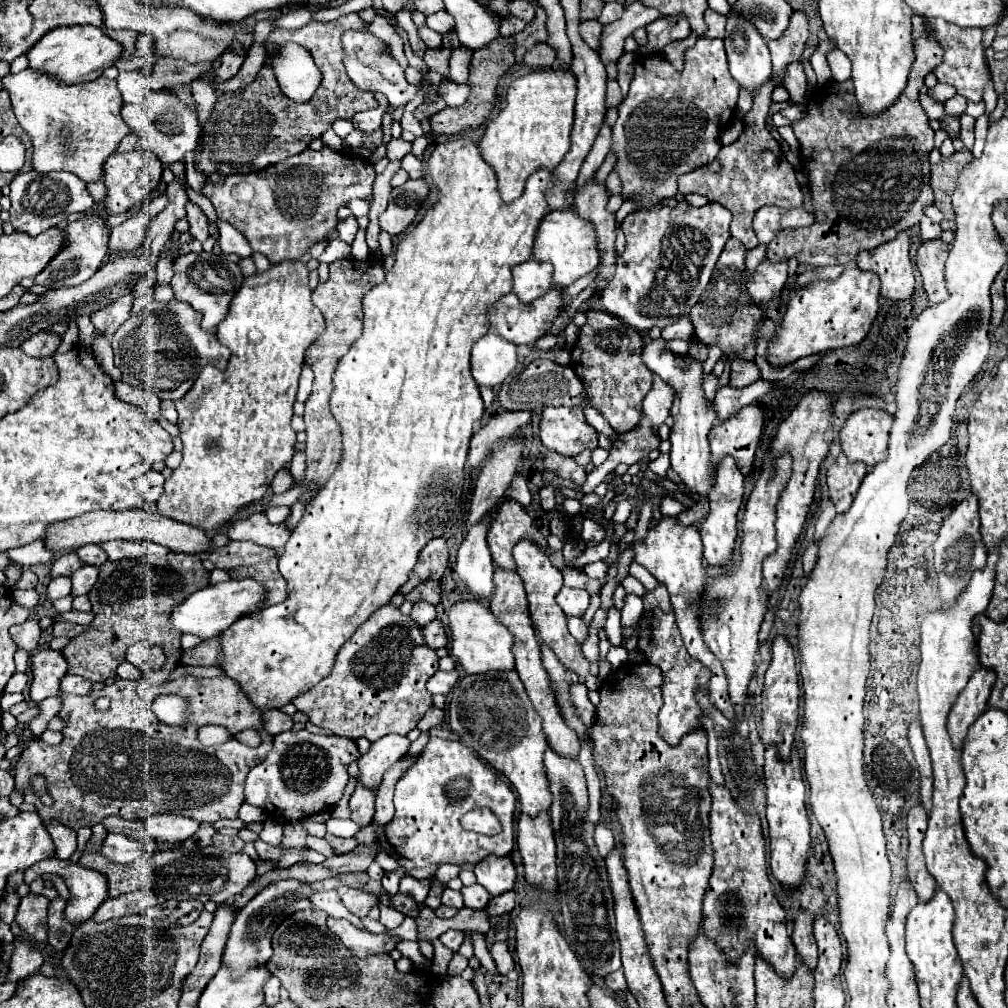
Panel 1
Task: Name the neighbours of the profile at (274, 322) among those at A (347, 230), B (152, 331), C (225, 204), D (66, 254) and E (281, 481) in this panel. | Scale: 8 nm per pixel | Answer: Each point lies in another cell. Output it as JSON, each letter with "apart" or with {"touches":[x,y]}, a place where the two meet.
{"A":"apart","B":{"touches":[210,364]},"C":{"touches":[288,259]},"D":"apart","E":{"touches":[275,474]}}

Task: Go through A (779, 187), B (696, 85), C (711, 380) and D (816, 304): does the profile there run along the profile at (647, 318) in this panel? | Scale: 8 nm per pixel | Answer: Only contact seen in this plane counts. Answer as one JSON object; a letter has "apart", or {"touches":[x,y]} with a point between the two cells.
{"A":{"touches":[729,212]},"B":{"touches":[649,209]},"C":"apart","D":"apart"}

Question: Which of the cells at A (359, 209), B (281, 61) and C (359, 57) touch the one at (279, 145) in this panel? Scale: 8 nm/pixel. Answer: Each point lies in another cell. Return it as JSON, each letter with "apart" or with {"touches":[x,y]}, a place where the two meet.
{"A":"apart","B":{"touches":[313,62]},"C":{"touches":[344,62]}}

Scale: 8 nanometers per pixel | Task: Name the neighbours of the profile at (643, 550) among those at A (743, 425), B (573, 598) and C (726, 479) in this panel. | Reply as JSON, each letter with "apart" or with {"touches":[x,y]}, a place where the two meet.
{"A":"apart","B":"apart","C":{"touches":[702,547]}}

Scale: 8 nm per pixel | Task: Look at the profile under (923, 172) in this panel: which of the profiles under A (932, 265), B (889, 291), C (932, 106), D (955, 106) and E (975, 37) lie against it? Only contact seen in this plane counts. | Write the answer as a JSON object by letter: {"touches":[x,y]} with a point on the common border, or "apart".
{"A":"apart","B":{"touches":[879,244]},"C":{"touches":[922,107]},"D":"apart","E":{"touches":[938,43]}}

